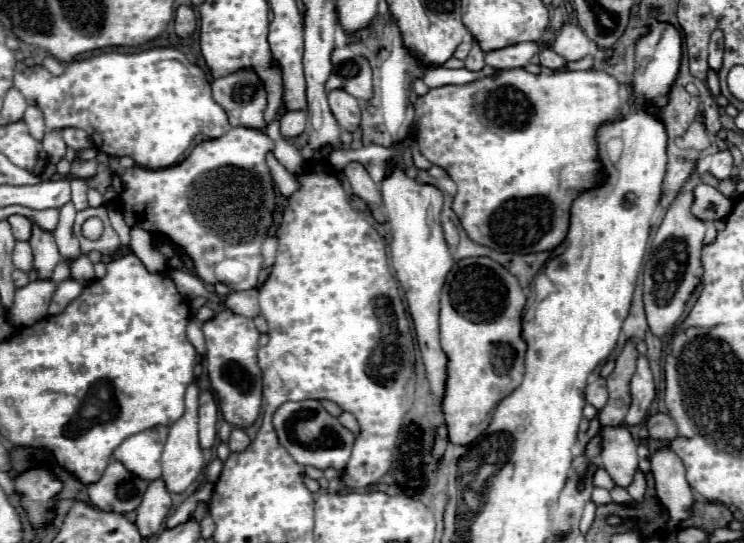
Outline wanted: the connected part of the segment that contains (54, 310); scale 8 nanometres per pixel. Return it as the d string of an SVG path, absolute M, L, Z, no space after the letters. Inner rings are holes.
M66 279L66 281L58 283L58 287L54 291L54 297L50 301L48 313L50 315L58 315L60 311L64 311L64 307L82 293L82 289L84 289L84 285L78 283L78 281L74 281L74 279Z

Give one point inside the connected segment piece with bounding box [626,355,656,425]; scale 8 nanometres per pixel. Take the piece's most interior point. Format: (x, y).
(642, 385)

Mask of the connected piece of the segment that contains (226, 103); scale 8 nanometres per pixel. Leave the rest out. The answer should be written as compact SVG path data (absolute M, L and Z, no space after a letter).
M240 69L226 77L214 79L212 95L226 109L232 127L266 129L266 89L254 71Z

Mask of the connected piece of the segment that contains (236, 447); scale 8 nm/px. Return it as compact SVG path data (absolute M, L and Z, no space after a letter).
M232 427L228 445L230 445L230 451L244 451L250 445L250 437L240 427Z

